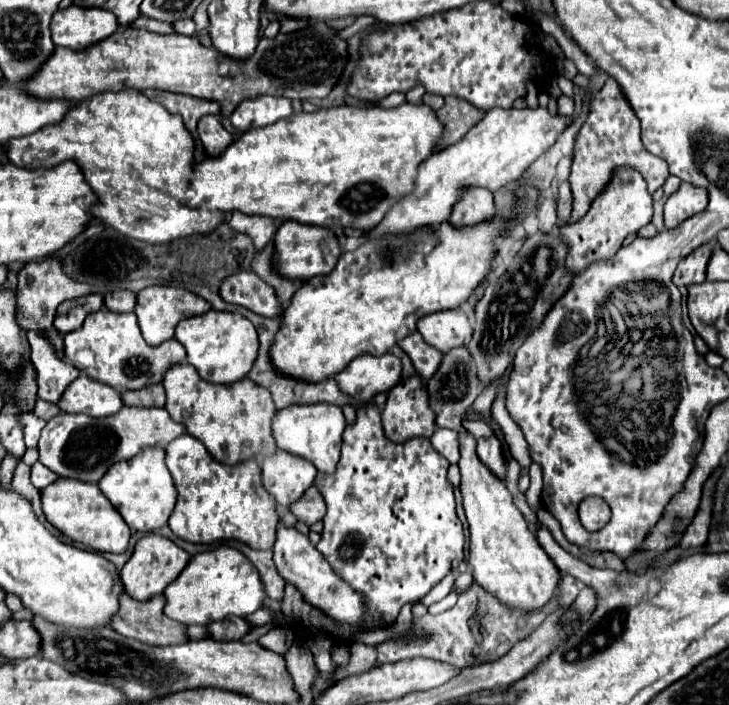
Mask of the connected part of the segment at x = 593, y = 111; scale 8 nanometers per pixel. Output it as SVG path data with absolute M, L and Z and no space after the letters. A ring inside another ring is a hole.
M608 78L604 88L592 96L588 118L574 142L574 160L570 172L574 208L572 208L572 218L568 222L580 220L588 212L592 200L606 188L606 184L610 184L614 170L622 166L638 170L646 180L650 194L654 194L654 190L658 190L670 174L668 164L662 158L646 152L646 148L642 146L638 118L634 116L634 110L630 108L622 88L612 78Z

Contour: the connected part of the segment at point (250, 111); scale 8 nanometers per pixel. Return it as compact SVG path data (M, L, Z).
M258 96L254 100L242 100L232 112L230 120L236 130L250 130L274 124L280 118L292 114L290 100L282 96Z

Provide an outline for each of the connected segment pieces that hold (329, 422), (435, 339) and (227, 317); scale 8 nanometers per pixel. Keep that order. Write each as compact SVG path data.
M292 404L276 412L272 420L272 432L280 450L310 460L320 472L334 472L340 458L340 444L346 420L338 406L318 404Z
M456 308L424 316L418 322L418 332L430 346L448 354L452 348L464 346L466 338L472 336L472 324L466 312Z
M208 310L206 314L184 318L176 326L176 338L188 352L188 362L198 370L204 380L214 384L232 384L242 380L256 362L258 356L258 334L254 324L238 312Z

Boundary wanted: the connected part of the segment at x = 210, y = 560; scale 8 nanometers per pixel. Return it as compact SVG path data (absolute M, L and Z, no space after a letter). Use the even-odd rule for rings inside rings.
M218 546L190 558L180 576L166 588L164 614L186 626L212 624L226 616L246 616L264 606L266 588L254 564L232 546Z

